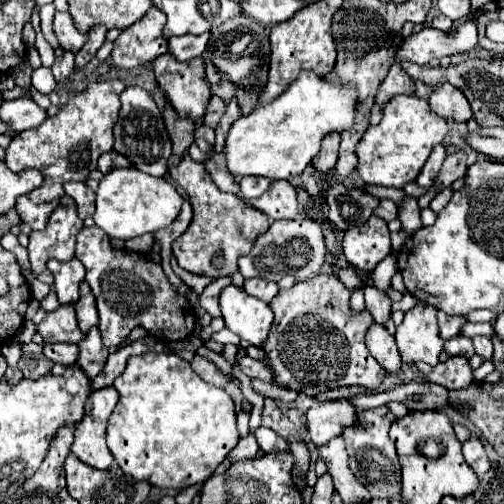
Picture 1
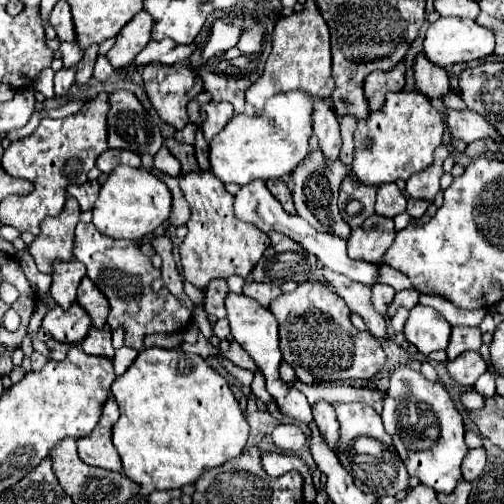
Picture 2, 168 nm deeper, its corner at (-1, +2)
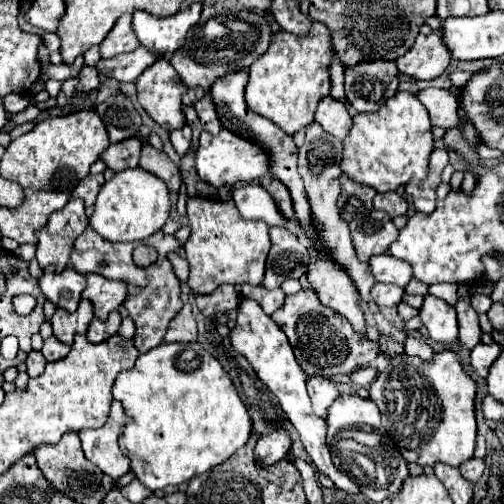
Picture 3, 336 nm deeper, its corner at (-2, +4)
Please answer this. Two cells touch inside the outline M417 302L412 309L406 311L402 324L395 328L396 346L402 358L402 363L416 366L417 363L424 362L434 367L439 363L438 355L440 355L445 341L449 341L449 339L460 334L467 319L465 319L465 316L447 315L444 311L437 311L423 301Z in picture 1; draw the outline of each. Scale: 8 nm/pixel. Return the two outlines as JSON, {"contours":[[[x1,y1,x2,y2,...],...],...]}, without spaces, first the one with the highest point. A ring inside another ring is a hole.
{"contours":[[[417,301,406,311,404,321,395,328,397,349,406,365,424,362,432,367,439,363,445,341,441,339,437,325,437,310,431,305]],[[437,311,436,314,439,336,443,341,449,341,460,334,462,326,465,326,465,316,447,315,444,311]]]}

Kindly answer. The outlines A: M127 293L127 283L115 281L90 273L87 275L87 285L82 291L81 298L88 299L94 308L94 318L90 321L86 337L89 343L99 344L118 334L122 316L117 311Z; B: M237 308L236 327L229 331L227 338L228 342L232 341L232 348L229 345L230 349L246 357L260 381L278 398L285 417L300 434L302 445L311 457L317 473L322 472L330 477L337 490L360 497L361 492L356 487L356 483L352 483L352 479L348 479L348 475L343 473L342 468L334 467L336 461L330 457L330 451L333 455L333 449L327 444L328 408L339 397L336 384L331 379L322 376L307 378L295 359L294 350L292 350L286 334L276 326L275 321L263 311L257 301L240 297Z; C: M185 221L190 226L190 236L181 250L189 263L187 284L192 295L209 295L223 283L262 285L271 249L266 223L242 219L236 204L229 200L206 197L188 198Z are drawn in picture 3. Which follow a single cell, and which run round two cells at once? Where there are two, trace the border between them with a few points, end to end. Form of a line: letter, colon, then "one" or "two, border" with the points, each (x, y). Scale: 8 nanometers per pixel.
A: two, border (116, 310), (113, 310), (104, 320), (94, 316)
B: two, border (307, 378), (306, 391), (313, 412), (325, 419)
C: one

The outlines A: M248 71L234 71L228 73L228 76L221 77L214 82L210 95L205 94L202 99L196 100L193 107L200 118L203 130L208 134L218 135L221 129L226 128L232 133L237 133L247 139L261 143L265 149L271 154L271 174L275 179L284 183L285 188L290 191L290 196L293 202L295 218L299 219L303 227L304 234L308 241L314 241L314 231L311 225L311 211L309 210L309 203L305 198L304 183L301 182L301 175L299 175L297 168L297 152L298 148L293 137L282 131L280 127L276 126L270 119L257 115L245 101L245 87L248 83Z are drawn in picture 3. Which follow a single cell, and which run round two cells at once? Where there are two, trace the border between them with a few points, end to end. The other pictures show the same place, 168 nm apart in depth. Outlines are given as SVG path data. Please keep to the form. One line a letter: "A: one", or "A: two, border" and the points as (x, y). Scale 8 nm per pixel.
A: two, border (211, 95), (215, 111), (223, 127)

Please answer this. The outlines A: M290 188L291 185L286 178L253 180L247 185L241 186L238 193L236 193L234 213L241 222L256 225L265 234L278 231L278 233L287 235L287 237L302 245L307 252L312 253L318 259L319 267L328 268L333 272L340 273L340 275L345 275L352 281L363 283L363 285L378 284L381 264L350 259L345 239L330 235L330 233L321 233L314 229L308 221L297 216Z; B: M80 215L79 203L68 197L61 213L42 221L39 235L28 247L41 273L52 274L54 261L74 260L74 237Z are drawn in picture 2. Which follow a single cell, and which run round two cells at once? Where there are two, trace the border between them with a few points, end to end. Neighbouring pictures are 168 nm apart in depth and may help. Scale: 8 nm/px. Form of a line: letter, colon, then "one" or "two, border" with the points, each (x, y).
A: two, border (266, 180), (265, 185), (279, 204), (290, 214), (295, 214)
B: one

